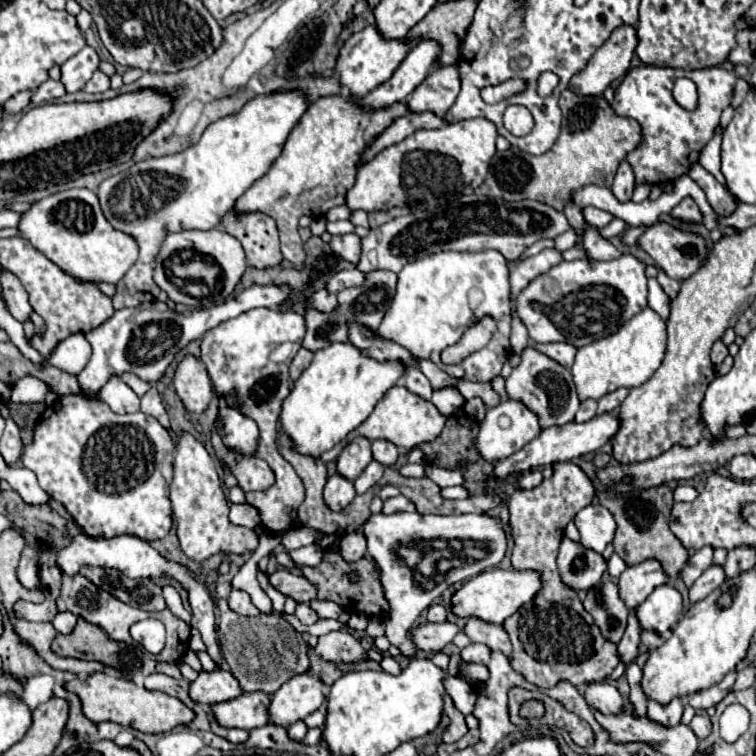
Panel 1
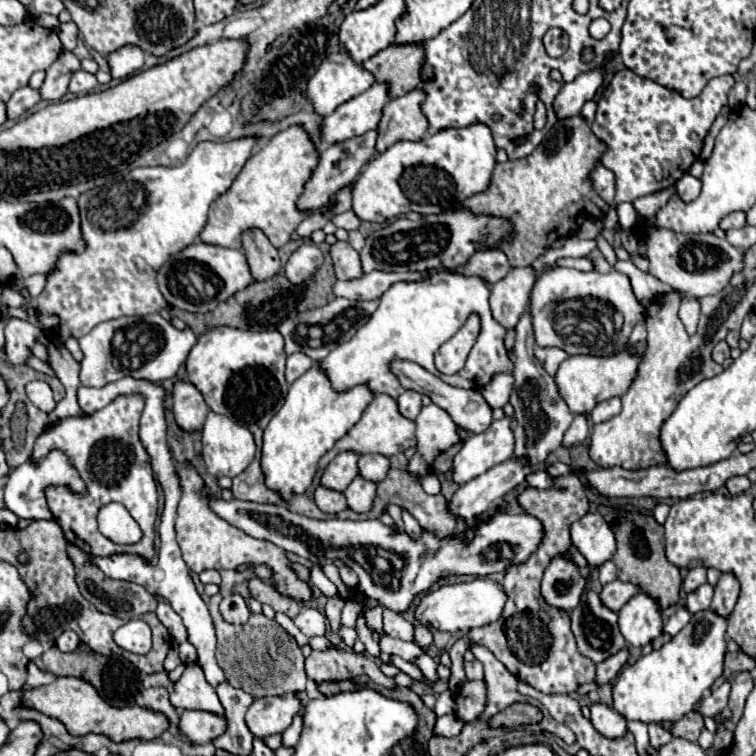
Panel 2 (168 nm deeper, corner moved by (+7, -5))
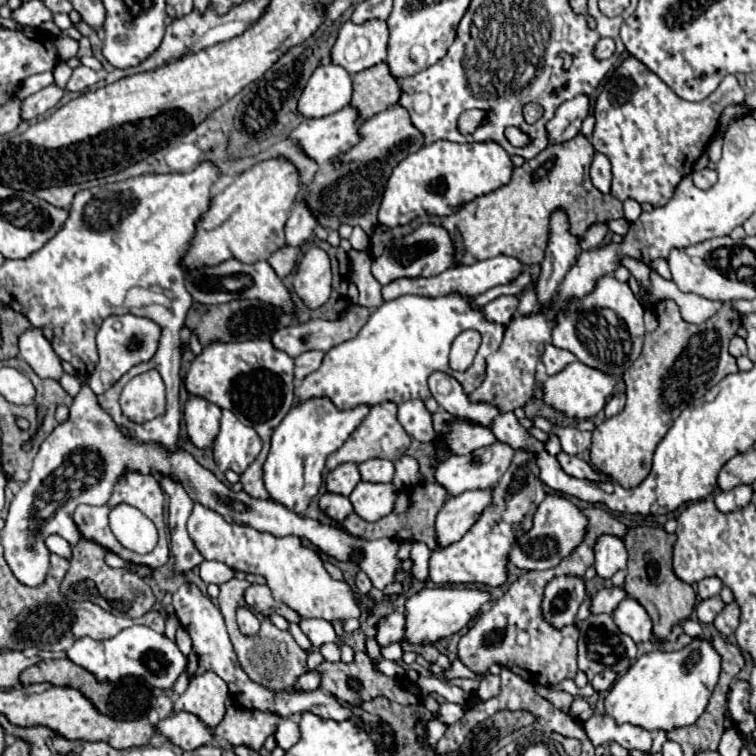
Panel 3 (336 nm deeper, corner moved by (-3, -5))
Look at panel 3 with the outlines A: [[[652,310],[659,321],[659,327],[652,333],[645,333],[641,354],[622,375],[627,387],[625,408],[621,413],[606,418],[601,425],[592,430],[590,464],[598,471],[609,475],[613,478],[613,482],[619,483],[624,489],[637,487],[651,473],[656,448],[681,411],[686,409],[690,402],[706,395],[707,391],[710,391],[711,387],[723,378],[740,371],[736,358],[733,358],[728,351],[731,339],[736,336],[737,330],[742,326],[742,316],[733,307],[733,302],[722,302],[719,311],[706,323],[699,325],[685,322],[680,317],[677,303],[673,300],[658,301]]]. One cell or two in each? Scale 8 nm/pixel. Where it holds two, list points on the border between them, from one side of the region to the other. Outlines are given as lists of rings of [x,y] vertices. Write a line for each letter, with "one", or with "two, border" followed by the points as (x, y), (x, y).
A: one

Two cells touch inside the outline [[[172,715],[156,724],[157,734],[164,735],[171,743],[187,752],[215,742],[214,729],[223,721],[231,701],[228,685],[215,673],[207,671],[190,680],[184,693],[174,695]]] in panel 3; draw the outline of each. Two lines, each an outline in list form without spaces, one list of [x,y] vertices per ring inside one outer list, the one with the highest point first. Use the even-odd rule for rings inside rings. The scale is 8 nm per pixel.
[[[207,671],[190,680],[184,693],[174,695],[174,710],[188,711],[204,726],[215,729],[223,721],[231,701],[228,685],[215,673]]]
[[[173,710],[172,715],[156,724],[157,734],[164,735],[171,743],[187,752],[215,742],[214,729],[204,726],[200,718],[188,711]]]

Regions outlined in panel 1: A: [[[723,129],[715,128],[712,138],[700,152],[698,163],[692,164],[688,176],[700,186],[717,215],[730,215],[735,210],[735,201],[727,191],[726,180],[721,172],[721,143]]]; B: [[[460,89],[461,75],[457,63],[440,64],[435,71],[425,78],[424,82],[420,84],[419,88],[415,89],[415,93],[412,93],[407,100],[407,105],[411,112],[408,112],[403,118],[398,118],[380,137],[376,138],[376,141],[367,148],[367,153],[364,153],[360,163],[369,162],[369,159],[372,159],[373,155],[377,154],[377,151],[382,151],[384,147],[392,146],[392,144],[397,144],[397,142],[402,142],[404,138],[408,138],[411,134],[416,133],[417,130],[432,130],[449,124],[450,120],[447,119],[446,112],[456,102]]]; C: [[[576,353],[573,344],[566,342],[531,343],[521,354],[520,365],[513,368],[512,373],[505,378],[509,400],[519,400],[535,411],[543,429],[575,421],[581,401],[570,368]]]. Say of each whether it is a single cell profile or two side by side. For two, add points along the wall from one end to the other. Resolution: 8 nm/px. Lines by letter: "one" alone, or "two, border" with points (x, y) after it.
A: two, border (698, 163), (709, 171), (726, 189)
B: two, border (411, 111), (431, 110), (445, 116)
C: two, border (532, 343), (540, 352), (569, 369)

